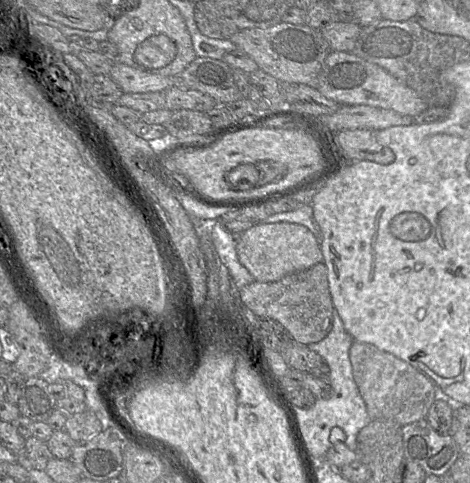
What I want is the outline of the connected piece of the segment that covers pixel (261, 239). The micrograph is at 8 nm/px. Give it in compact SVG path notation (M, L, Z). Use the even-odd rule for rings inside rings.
M289 222L259 223L244 231L238 236L237 256L255 281L259 282L274 282L323 261L314 234L301 224Z

